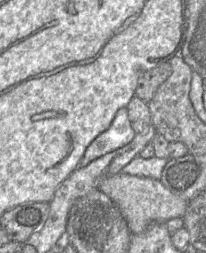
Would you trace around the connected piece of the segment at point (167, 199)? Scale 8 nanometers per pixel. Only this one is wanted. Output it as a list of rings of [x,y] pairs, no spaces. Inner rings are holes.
[[[119,172],[101,180],[98,188],[117,205],[132,234],[143,233],[152,223],[183,218],[188,207],[187,201],[172,193],[159,179]]]

